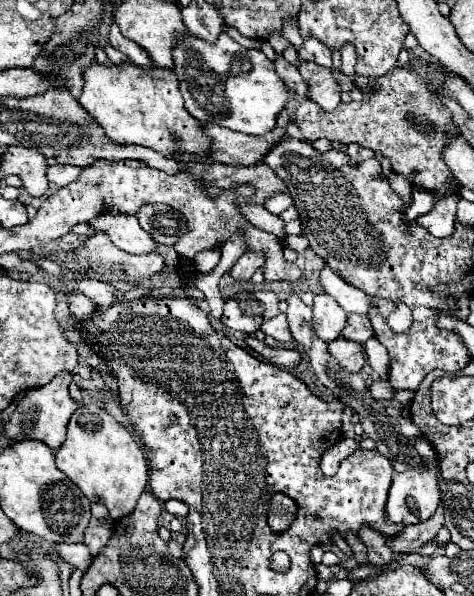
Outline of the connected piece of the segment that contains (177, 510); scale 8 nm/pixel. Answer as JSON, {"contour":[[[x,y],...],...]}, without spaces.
{"contour":[[[176,499],[166,500],[164,510],[176,518],[185,518],[186,514],[188,514],[187,504]]]}

